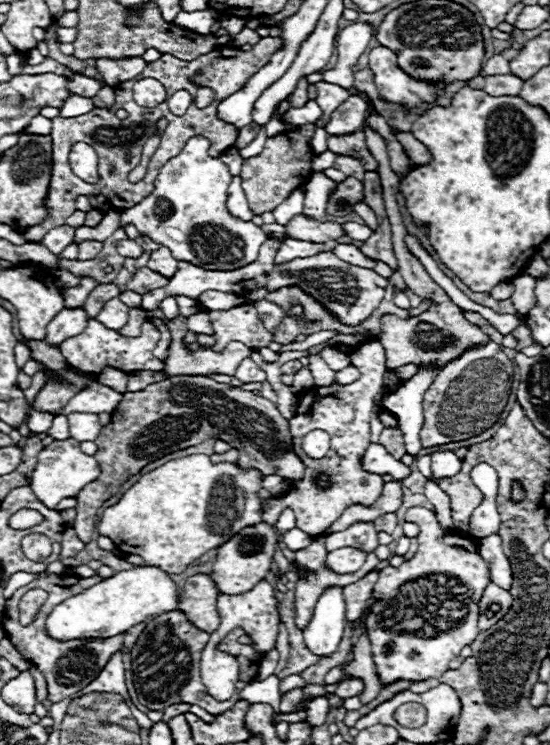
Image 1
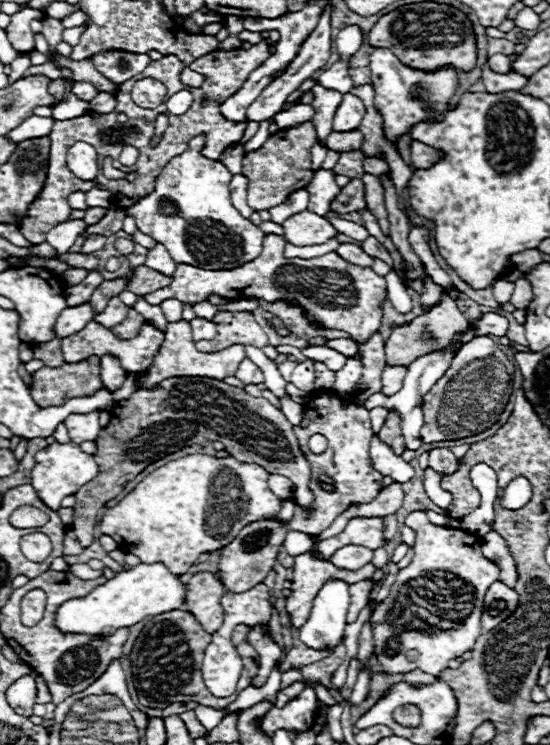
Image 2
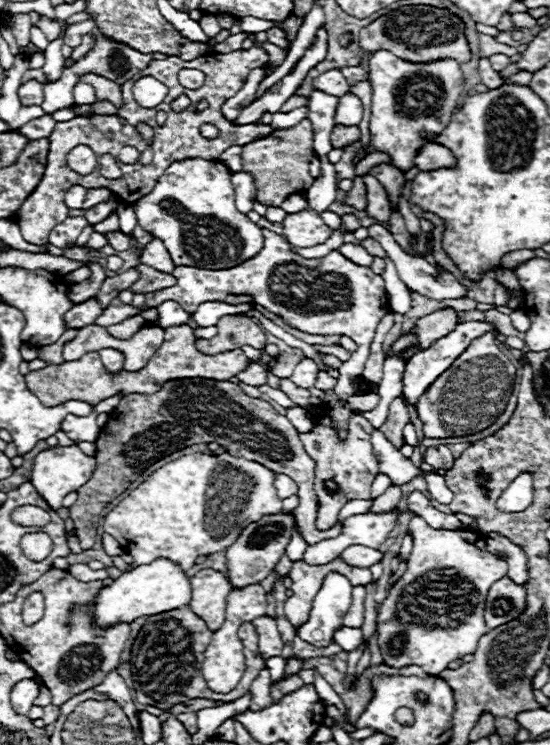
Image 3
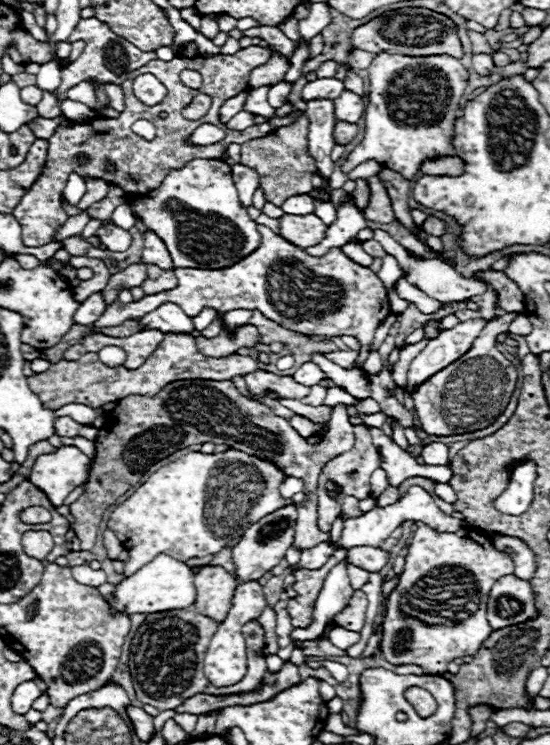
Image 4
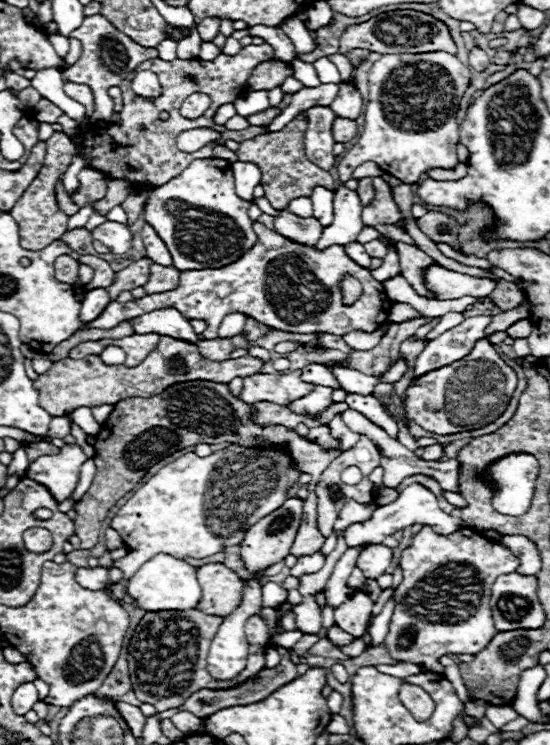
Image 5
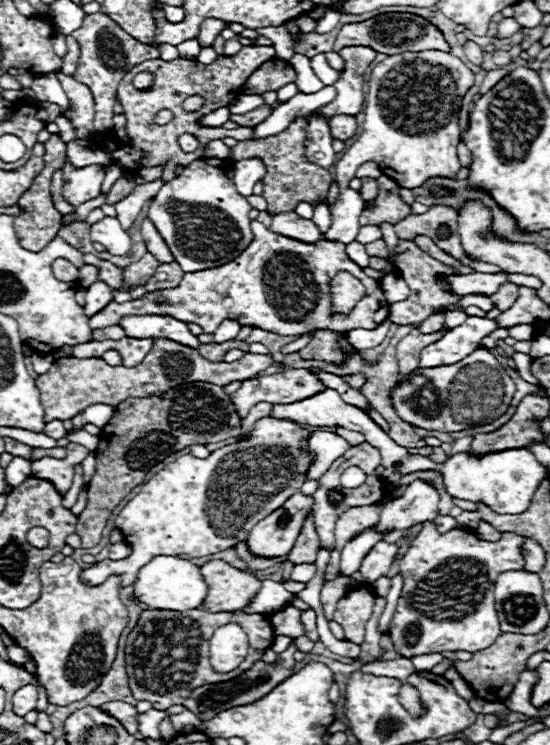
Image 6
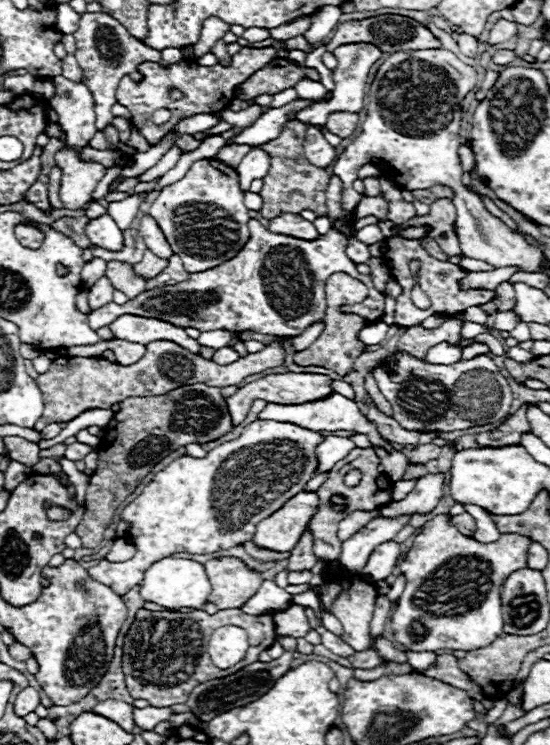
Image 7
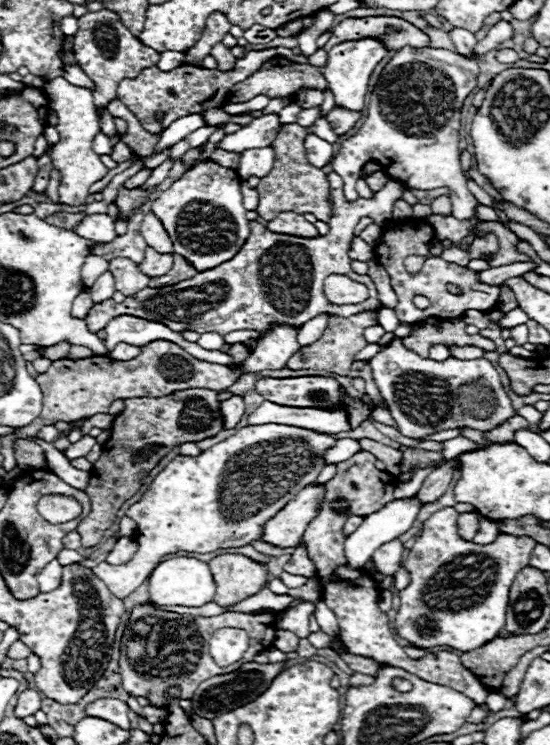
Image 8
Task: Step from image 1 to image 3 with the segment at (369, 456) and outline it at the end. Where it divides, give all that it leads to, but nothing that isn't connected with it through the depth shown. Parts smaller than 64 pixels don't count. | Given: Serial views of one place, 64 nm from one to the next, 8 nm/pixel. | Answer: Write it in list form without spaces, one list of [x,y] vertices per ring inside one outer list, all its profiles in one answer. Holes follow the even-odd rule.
[[[380,430],[372,432],[372,452],[376,454],[380,472],[386,474],[392,480],[392,484],[398,484],[398,486],[406,484],[408,480],[420,474],[420,470],[412,464],[412,460],[402,456],[402,452],[394,448]]]

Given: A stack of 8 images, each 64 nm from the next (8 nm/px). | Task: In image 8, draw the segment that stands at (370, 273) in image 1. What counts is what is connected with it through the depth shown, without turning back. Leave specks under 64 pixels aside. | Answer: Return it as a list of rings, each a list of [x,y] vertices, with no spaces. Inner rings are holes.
[[[336,172],[328,174],[328,182],[330,182],[332,218],[330,218],[330,232],[326,236],[304,240],[296,236],[274,234],[266,230],[266,226],[262,226],[260,222],[252,220],[248,242],[244,242],[236,258],[216,268],[198,272],[196,276],[178,282],[174,286],[144,288],[140,290],[140,294],[134,294],[132,298],[126,298],[120,304],[114,300],[94,304],[86,316],[88,328],[92,332],[98,332],[112,318],[130,314],[130,316],[162,322],[176,332],[194,330],[198,334],[204,332],[230,334],[234,330],[256,330],[260,334],[266,334],[270,326],[292,324],[300,328],[308,320],[326,312],[338,316],[352,316],[358,312],[378,310],[382,306],[378,292],[370,276],[360,276],[352,270],[348,248],[360,218],[370,216],[374,218],[374,222],[378,222],[378,226],[386,226],[388,222],[392,222],[392,206],[382,206],[380,200],[348,202],[342,192],[342,178]],[[330,274],[346,274],[352,280],[366,284],[370,290],[370,298],[362,304],[352,304],[352,306],[330,304],[322,290],[322,282]]]

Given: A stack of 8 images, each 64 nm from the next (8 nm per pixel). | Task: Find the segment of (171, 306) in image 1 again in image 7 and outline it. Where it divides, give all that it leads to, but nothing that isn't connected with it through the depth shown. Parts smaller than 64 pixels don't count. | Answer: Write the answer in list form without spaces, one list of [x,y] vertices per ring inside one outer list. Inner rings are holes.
[[[120,316],[110,326],[114,338],[122,338],[128,342],[140,342],[148,344],[154,340],[170,340],[178,346],[184,346],[186,350],[192,350],[198,354],[200,344],[186,334],[184,328],[172,326],[170,322],[160,322],[158,318],[140,318],[140,316]]]

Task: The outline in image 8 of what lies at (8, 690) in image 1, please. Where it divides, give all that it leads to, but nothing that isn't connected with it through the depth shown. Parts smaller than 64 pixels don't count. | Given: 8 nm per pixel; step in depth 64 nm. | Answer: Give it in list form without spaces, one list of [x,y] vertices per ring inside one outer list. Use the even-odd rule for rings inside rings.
[[[26,688],[26,690],[18,696],[18,702],[16,702],[14,714],[16,714],[18,718],[26,718],[26,716],[34,714],[36,710],[40,710],[40,704],[42,704],[40,692],[34,690],[34,688]]]

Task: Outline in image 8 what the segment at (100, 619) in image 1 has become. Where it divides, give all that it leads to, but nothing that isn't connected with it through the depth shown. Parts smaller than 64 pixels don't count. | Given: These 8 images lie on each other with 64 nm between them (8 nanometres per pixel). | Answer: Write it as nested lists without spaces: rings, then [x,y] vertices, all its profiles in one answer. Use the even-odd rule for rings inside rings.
[[[170,558],[160,562],[152,574],[148,576],[148,596],[154,604],[160,606],[194,606],[200,608],[206,602],[212,602],[212,596],[216,592],[210,568],[206,562],[200,562],[196,558]]]

